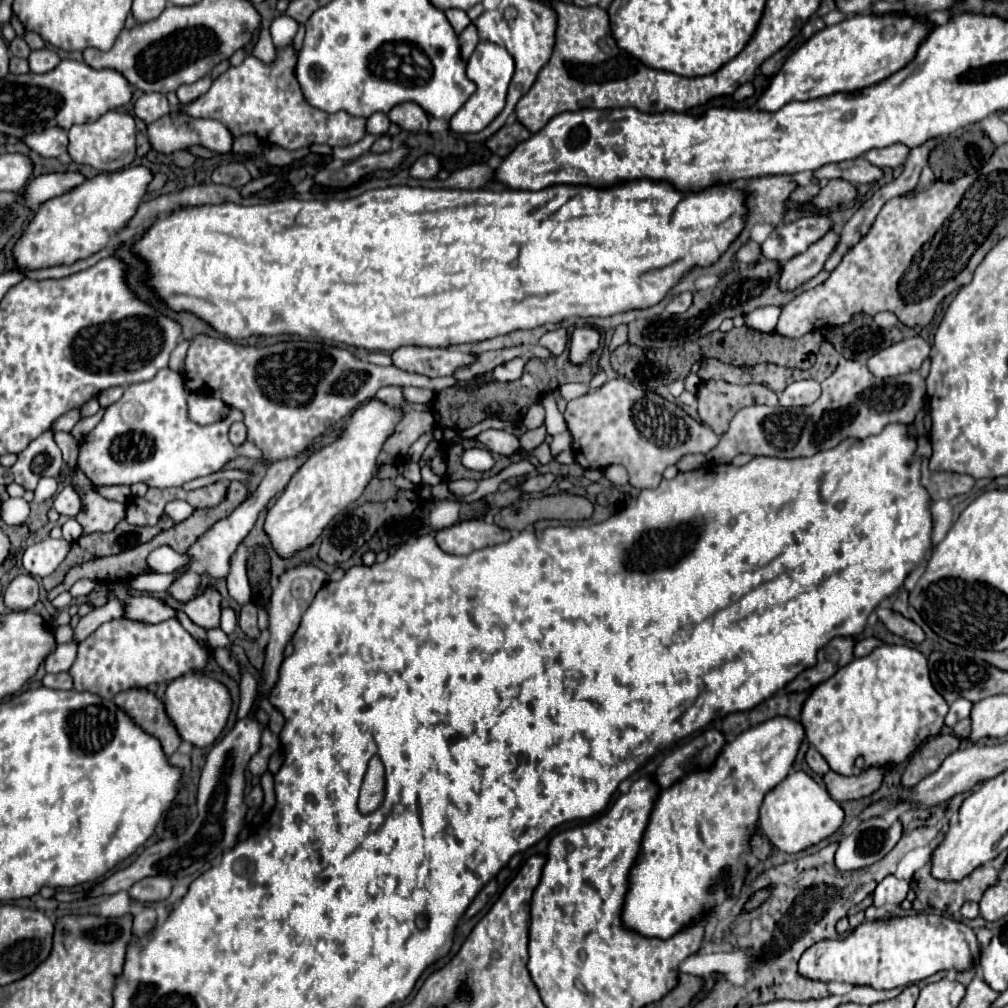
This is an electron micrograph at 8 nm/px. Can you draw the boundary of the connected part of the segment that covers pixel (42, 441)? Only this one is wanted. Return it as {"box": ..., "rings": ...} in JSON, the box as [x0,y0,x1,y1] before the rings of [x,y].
{"box":[11,430,61,490],"rings":[[[47,430],[17,456],[11,470],[19,486],[25,490],[35,490],[41,476],[59,476],[61,466],[61,450],[53,440],[53,432]]]}

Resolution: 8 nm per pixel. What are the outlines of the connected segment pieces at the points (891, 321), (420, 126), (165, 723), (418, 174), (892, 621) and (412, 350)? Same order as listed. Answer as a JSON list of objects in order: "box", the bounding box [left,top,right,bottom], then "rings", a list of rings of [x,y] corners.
[{"box":[873,312,899,328],"rings":[[[881,312],[881,314],[877,314],[873,320],[875,320],[875,324],[881,326],[881,328],[893,328],[893,326],[899,324],[899,320],[897,320],[897,316],[893,316],[893,312]]]},{"box":[389,102,429,132],"rings":[[[415,102],[397,104],[389,112],[389,118],[391,118],[391,122],[395,122],[397,126],[401,126],[403,130],[409,130],[409,132],[427,132],[429,130],[427,112],[421,106],[417,106]]]},{"box":[113,688,181,756],"rings":[[[133,688],[133,690],[127,690],[127,692],[119,692],[113,698],[113,702],[139,728],[143,728],[147,734],[155,736],[161,742],[163,752],[167,756],[173,756],[177,746],[181,744],[181,738],[179,738],[175,726],[169,722],[167,714],[165,714],[163,702],[157,700],[155,694],[151,694],[149,690],[143,690],[143,688]]]},{"box":[409,154,439,180],"rings":[[[423,154],[415,160],[415,164],[409,168],[409,174],[413,178],[419,178],[419,180],[429,180],[429,178],[435,178],[439,172],[439,160],[433,156],[433,154]]]},{"box":[877,608,925,644],"rings":[[[877,608],[879,612],[879,618],[885,622],[885,626],[893,632],[893,634],[897,634],[897,636],[901,636],[901,638],[907,638],[907,640],[911,640],[911,642],[915,642],[915,644],[919,644],[919,642],[923,642],[925,640],[925,632],[913,622],[913,620],[907,620],[905,616],[901,616],[901,614],[893,614],[893,610],[889,610],[889,608]]]},{"box":[391,346,477,378],"rings":[[[401,346],[391,354],[393,364],[405,372],[423,374],[429,378],[453,376],[459,368],[471,366],[477,356],[465,348],[427,348],[427,346]]]}]

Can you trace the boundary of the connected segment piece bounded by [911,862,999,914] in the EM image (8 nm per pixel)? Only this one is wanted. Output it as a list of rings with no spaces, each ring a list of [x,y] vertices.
[[[989,862],[973,870],[969,876],[965,876],[959,882],[941,882],[931,876],[931,866],[925,864],[921,870],[913,874],[911,888],[915,890],[917,898],[923,904],[937,908],[945,914],[955,914],[965,902],[969,900],[979,902],[985,888],[997,884],[997,876],[999,870],[995,870]]]

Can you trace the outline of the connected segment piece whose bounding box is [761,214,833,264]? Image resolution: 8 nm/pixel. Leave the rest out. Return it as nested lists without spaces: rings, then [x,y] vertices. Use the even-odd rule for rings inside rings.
[[[823,214],[799,218],[789,224],[779,224],[761,244],[763,256],[779,264],[805,252],[811,244],[821,240],[833,228],[833,220]]]

